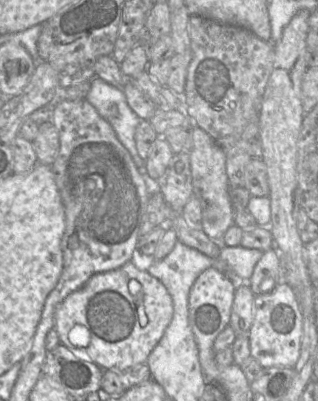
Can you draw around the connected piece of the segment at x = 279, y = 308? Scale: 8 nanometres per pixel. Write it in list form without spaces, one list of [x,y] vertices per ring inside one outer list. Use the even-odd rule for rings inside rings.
[[[279,282],[270,293],[255,295],[254,318],[249,332],[250,355],[263,368],[294,368],[300,356],[302,333],[302,310],[288,283]]]

